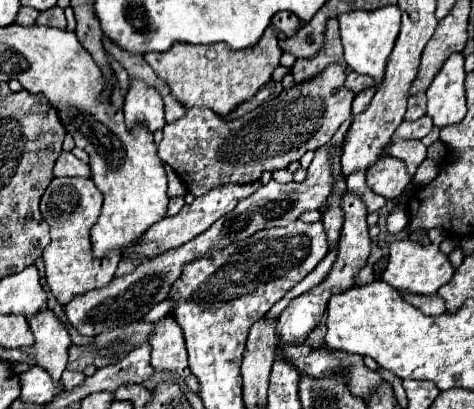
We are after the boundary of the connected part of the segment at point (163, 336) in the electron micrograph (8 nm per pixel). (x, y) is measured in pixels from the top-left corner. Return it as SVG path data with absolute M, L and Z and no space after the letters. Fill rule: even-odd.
M172 315L156 323L156 331L152 331L150 335L150 345L152 345L152 367L156 371L168 371L176 375L178 379L184 381L184 385L192 393L200 391L198 379L192 375L188 367L188 355L186 355L182 329Z

